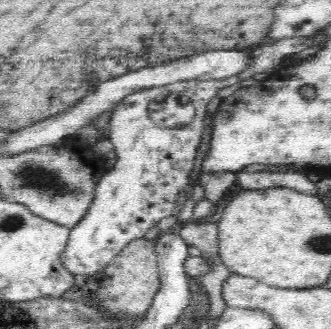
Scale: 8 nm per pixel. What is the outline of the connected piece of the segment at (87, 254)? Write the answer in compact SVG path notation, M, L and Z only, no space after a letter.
M167 87L136 90L121 99L111 112L109 134L117 160L98 180L85 216L72 226L61 253L61 264L73 275L99 276L129 242L144 237L160 220L175 213L179 192L189 184L197 148L207 138L203 124L181 129L159 128L149 116L150 102L173 93Z

